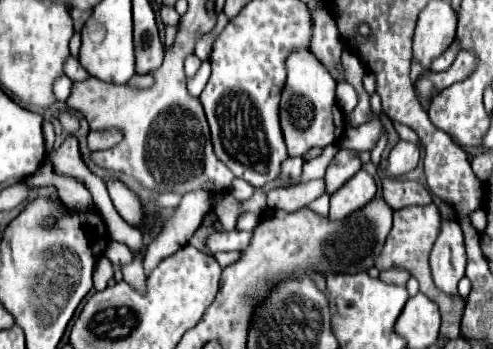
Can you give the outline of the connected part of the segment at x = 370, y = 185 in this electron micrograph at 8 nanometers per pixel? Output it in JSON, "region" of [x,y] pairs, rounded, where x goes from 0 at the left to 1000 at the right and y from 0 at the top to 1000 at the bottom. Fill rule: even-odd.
{"region":[[[726,487],[690,544],[669,562],[669,625],[690,630],[734,596],[763,562],[763,521],[742,487]]]}

